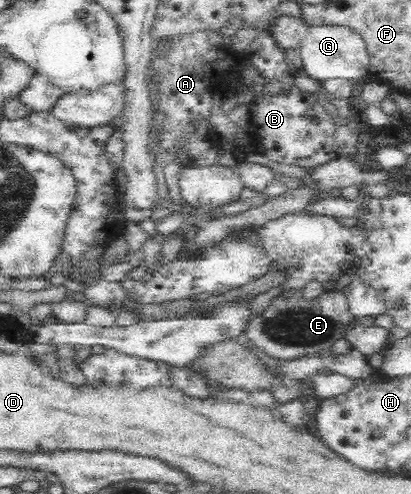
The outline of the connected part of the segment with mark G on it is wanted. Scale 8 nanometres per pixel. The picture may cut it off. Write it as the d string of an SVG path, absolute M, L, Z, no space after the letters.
M344 24L335 26L321 25L310 27L307 36L301 42L301 72L313 80L325 83L335 78L347 81L369 77L367 49L364 40L353 29Z

